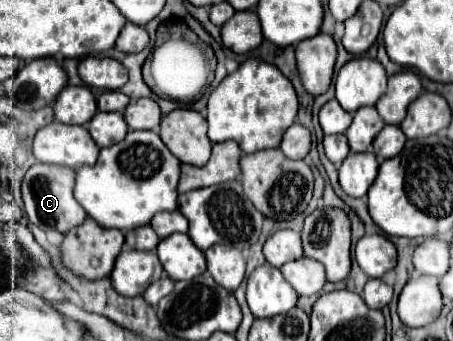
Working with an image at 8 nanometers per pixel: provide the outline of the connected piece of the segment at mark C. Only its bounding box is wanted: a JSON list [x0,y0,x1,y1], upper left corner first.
[23,163,87,233]

